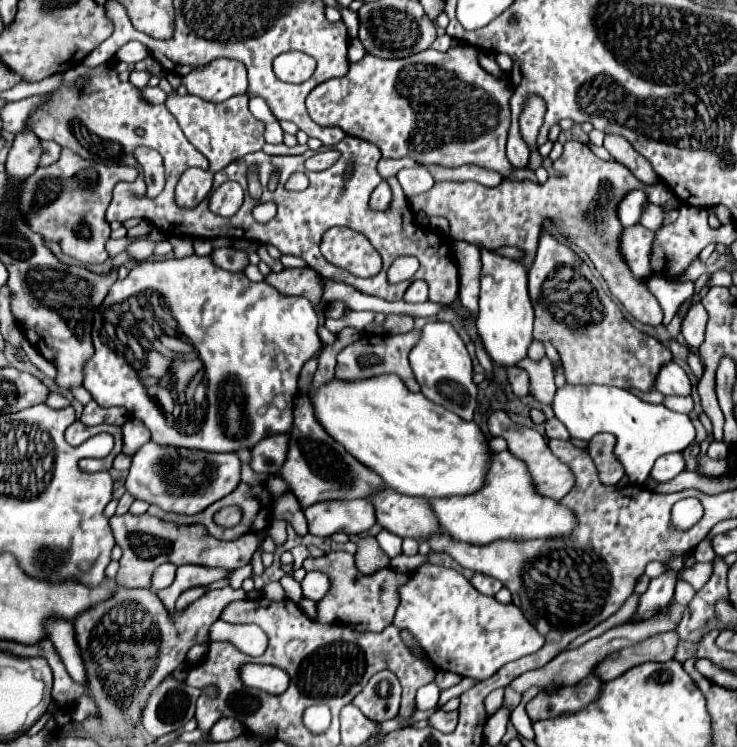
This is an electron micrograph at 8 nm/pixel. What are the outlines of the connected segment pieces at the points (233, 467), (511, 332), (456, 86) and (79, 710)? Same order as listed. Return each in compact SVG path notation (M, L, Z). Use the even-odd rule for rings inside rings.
M153 442L141 446L137 454L133 456L133 464L129 468L129 476L125 480L127 492L137 498L145 500L149 504L157 504L163 510L173 510L179 514L195 514L205 510L209 504L221 500L223 496L231 494L241 482L241 462L235 452L229 454L209 454L201 450L185 450L185 448L161 448ZM177 460L189 462L189 474L185 474L185 480L175 482L173 474L177 468Z
M485 246L479 247L483 270L481 270L481 296L479 296L479 316L475 326L485 344L489 358L503 368L517 366L527 358L529 344L533 342L533 306L527 292L527 270L517 262L503 258Z
M459 44L447 52L435 48L423 50L403 60L381 60L365 54L359 62L349 66L349 72L341 78L333 78L313 88L307 96L307 112L313 122L321 126L337 126L347 136L363 138L375 144L383 158L409 156L425 164L461 166L477 164L499 172L509 178L515 170L505 156L505 140L509 130L509 98L511 82L491 76L479 66L479 52L473 46Z
M81 696L81 698L77 700L77 706L73 708L71 718L73 718L75 722L83 722L89 714L95 714L95 712L97 712L97 708L95 708L93 700L91 700L89 696Z

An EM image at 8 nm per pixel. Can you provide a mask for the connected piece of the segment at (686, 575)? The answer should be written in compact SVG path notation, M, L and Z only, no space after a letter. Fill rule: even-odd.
M695 562L693 566L683 566L677 574L677 578L689 582L693 590L701 590L703 584L709 580L709 576L711 576L711 564L699 564L699 562Z

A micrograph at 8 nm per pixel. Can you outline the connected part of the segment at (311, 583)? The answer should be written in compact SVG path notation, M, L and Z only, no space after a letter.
M307 572L307 576L301 582L301 588L305 598L319 602L319 598L323 598L329 590L329 578L323 572Z

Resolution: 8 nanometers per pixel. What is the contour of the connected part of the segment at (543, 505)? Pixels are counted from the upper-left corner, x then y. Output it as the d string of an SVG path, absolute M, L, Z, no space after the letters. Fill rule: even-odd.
M495 452L491 468L487 472L487 484L471 496L433 498L429 500L443 530L465 544L489 544L497 540L537 540L537 538L561 538L569 536L577 528L577 516L561 506L559 500L537 494L529 468L521 458L511 452Z

